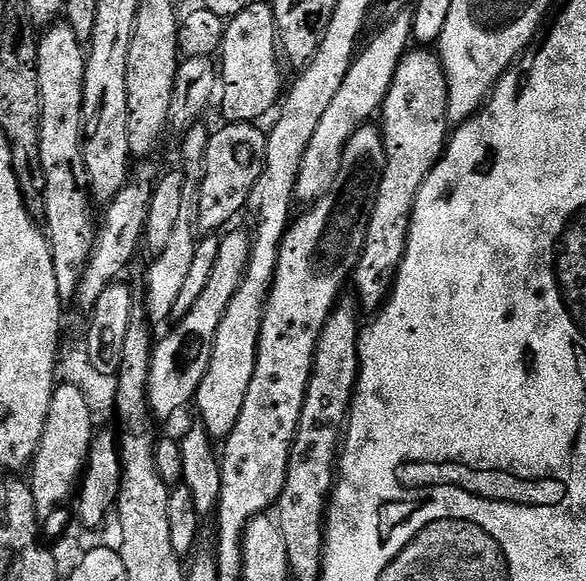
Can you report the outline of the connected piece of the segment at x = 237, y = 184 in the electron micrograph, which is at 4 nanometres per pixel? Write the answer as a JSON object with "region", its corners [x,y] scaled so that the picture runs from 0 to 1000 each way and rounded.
{"region":[[[382,212],[377,217],[370,229],[367,224],[357,234],[345,286],[348,299],[341,305],[341,334],[331,341],[334,391],[348,404],[374,403],[384,391],[398,386],[394,380],[410,365],[418,365],[433,315],[440,315],[440,301],[447,301],[451,293],[445,279],[457,244],[452,224],[449,220],[444,224],[445,217],[437,212],[420,215]]]}

